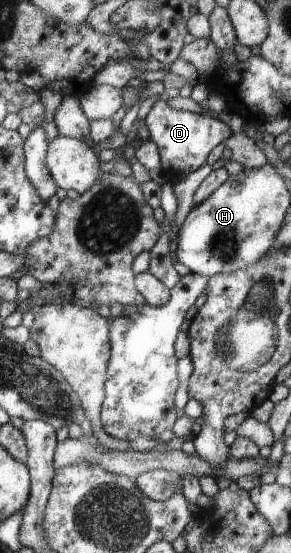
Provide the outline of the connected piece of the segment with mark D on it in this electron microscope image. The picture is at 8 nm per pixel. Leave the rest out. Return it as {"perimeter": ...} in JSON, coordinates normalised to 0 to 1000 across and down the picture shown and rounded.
{"perimeter":[[[540,181],[529,186],[495,215],[495,224],[502,224],[502,233],[515,241],[512,253],[536,260],[564,313],[577,315],[584,329],[619,324],[601,315],[622,307],[643,307],[653,313],[687,306],[708,297],[715,278],[729,269],[759,255],[770,257],[801,244],[784,219],[729,213],[691,204],[605,199],[564,181]]]}

